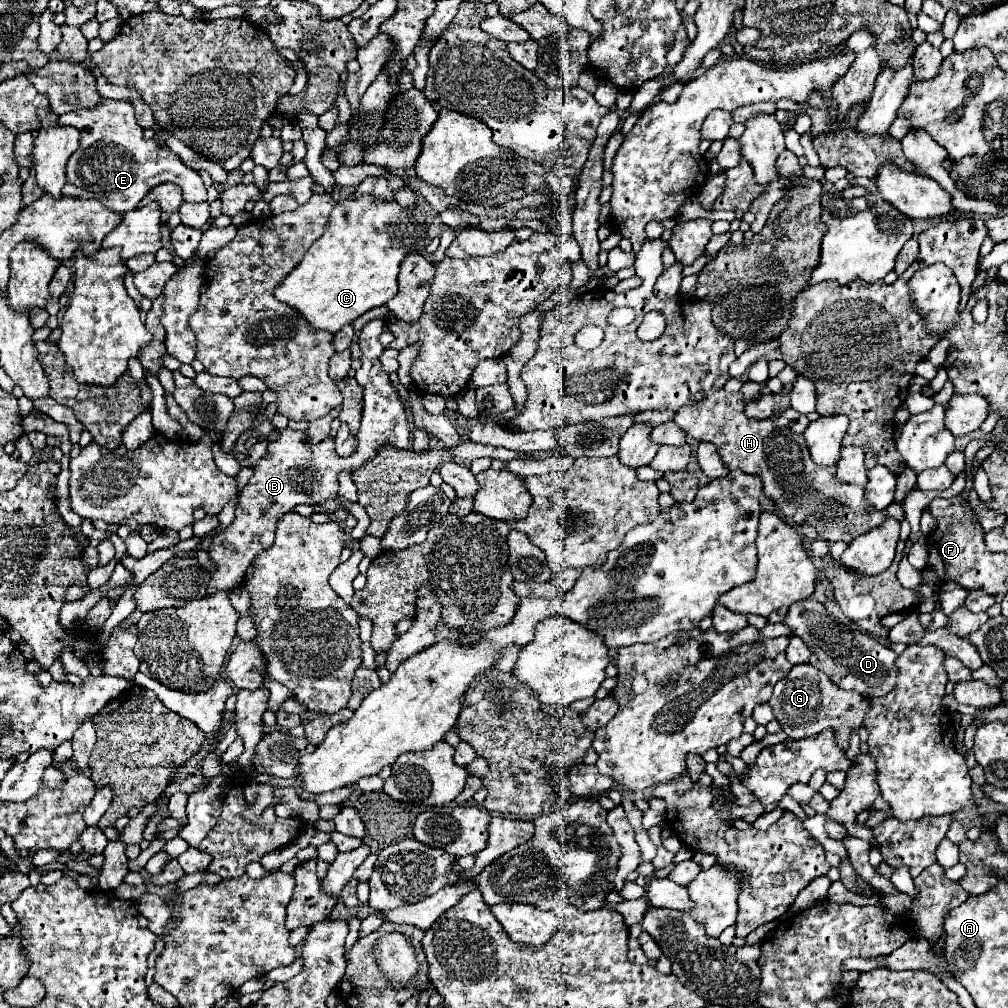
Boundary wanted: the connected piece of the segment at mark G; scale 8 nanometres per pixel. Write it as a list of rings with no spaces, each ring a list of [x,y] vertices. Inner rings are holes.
[[[799,664],[799,666],[793,666],[793,670],[789,672],[787,678],[783,678],[781,682],[775,684],[769,706],[773,708],[773,714],[779,720],[783,732],[791,740],[801,740],[807,736],[815,736],[815,734],[823,732],[825,728],[835,728],[839,744],[843,744],[843,748],[847,748],[851,730],[861,726],[871,704],[859,692],[841,690],[837,684],[831,682],[831,678],[825,672],[817,670],[815,666]]]

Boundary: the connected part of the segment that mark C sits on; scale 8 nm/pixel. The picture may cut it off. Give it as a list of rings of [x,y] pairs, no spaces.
[[[369,194],[347,198],[333,208],[327,230],[307,250],[301,264],[275,288],[275,296],[297,308],[315,328],[335,334],[367,310],[397,296],[399,266],[407,254],[425,250],[429,242],[427,226],[435,222],[435,216],[435,210],[403,208],[397,202],[373,200]]]

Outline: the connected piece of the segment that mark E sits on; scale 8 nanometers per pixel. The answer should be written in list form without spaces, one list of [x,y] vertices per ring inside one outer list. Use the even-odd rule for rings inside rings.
[[[103,100],[95,108],[79,108],[59,116],[59,124],[75,126],[81,134],[81,146],[67,162],[63,196],[97,198],[115,212],[129,212],[139,206],[151,188],[173,182],[181,186],[187,202],[207,202],[207,188],[199,172],[187,168],[171,150],[159,148],[157,140],[143,138],[143,128],[135,122],[135,110],[129,102]],[[91,176],[97,176],[99,184],[91,184]]]

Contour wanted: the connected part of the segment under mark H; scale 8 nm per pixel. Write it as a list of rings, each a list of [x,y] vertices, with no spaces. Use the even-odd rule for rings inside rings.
[[[725,390],[713,392],[699,404],[679,408],[673,422],[699,442],[711,442],[717,446],[729,470],[743,470],[759,476],[765,496],[771,498],[779,510],[779,516],[793,526],[809,524],[817,530],[825,542],[853,542],[857,536],[881,526],[887,520],[885,510],[877,510],[865,500],[865,488],[841,482],[835,466],[819,466],[811,460],[809,448],[803,436],[793,434],[789,428],[775,426],[771,420],[757,420],[745,416],[743,394],[729,394]]]

